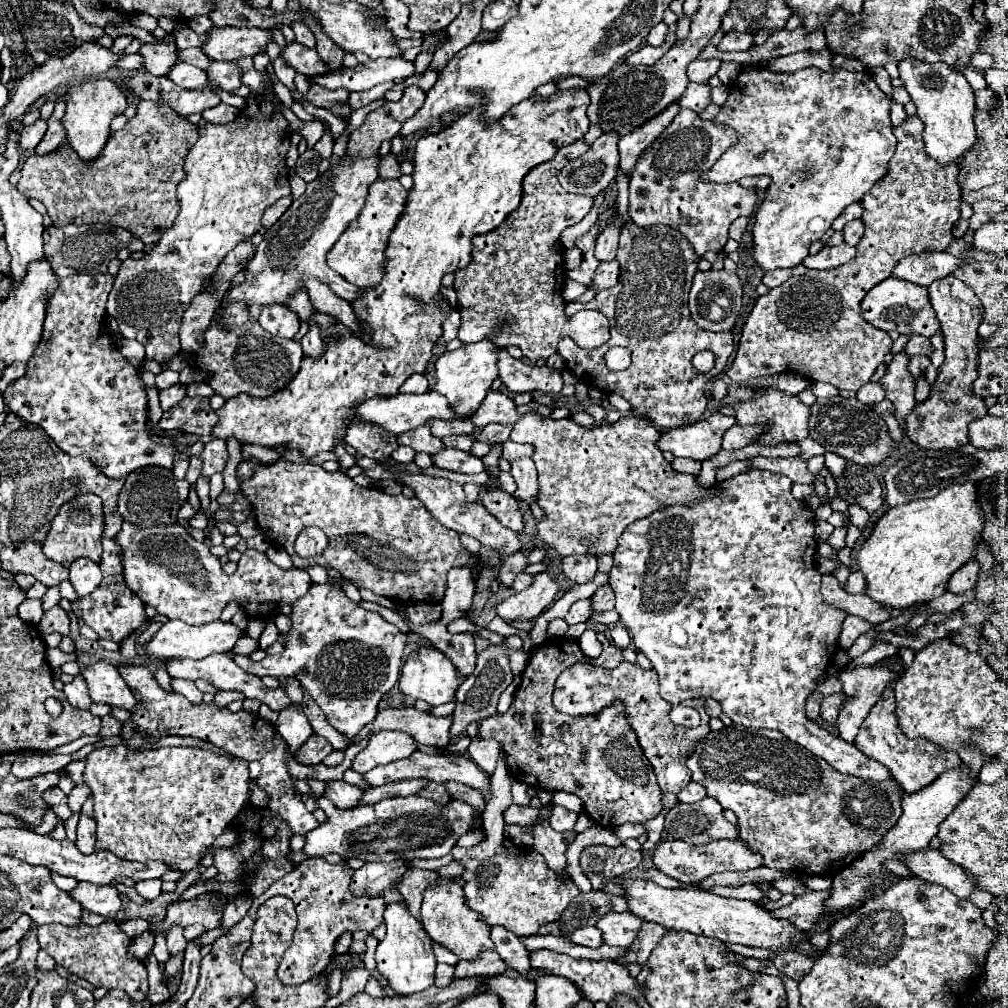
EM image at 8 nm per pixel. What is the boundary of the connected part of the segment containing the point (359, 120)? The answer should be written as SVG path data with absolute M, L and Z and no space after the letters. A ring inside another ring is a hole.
M379 99L353 112L349 120L347 121L345 131L348 134L351 134L356 128L359 128L363 124L364 120L366 119L366 116L372 110L384 106L386 102L387 101L384 99Z

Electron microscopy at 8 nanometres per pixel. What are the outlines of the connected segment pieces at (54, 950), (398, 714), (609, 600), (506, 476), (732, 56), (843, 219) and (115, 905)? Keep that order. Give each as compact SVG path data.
M50 924L50 926L38 926L36 930L36 936L38 936L38 942L40 942L40 948L46 950L54 960L56 964L62 964L64 968L68 968L72 974L88 980L92 986L104 986L108 990L112 988L120 988L124 992L128 992L128 996L136 998L138 1002L140 1000L146 1000L146 994L148 994L148 972L146 972L146 966L142 960L134 960L128 956L128 948L132 946L134 938L126 936L122 930L116 930L118 936L110 938L110 936L104 936L108 938L110 944L102 944L102 928L92 928L92 926L80 926L80 936L78 938L78 928L76 926L60 926L60 924Z
M388 708L380 710L376 720L356 736L350 744L362 740L368 736L368 732L380 732L380 730L402 730L412 734L418 744L428 744L428 746L446 746L450 740L450 726L452 726L452 716L438 718L428 712L420 712L416 708Z
M602 586L592 596L592 610L594 614L602 614L606 610L614 610L614 592L612 586Z
M500 472L500 478L498 478L498 490L508 492L508 494L514 494L516 484L514 484L514 480L512 480L510 472Z
M796 28L796 30L780 30L772 34L764 44L752 46L746 51L721 52L717 47L709 43L700 53L699 58L720 58L722 61L733 61L740 66L745 63L764 64L772 58L802 52L802 50L824 50L826 48L826 38L824 32L812 30L806 32L806 28Z
M854 202L854 204L846 206L846 208L844 208L844 212L834 220L832 228L834 228L834 230L842 230L846 222L860 218L860 216L862 216L862 212L864 212L864 208L862 208L862 204L860 204L860 202Z
M78 882L76 888L68 894L76 902L80 902L84 910L96 912L108 920L118 920L118 914L122 914L120 894L112 886L96 886L88 882Z

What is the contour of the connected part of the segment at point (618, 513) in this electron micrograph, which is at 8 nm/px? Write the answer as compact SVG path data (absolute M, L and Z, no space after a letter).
M488 392L476 416L472 416L476 426L486 426L490 422L512 426L510 440L520 444L534 446L532 460L538 470L538 506L546 512L546 518L538 522L538 536L560 556L572 554L612 554L616 548L616 540L626 530L626 526L634 520L646 518L656 510L664 510L668 506L686 506L692 504L708 492L716 492L714 488L700 488L696 486L696 476L680 474L672 470L672 466L664 460L662 452L656 448L656 440L660 432L656 426L650 424L646 418L638 416L624 416L616 424L600 424L600 426L578 426L572 418L554 420L554 418L540 418L534 414L518 414L516 404L504 392Z

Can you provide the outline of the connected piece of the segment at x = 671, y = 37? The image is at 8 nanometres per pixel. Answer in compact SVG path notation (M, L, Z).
M668 32L668 34L666 34L666 42L664 42L662 46L654 48L654 46L646 44L644 48L632 52L632 54L626 58L626 62L632 64L632 66L652 66L656 60L660 60L660 58L672 48L674 42L676 42L676 32Z

